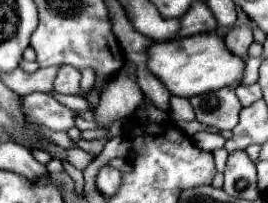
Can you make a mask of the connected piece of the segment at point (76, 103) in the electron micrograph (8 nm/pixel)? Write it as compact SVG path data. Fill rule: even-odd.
M52 92L52 95L58 102L62 103L63 105L66 105L73 111L86 111L91 109L90 104L83 97L62 95L56 92Z

